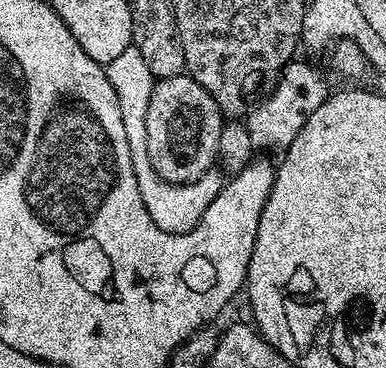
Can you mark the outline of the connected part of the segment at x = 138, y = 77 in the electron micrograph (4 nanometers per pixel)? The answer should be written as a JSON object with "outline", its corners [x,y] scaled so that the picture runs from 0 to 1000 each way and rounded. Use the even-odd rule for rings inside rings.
{"outline":[[[342,120],[303,152],[303,163],[275,171],[277,215],[293,228],[293,250],[303,261],[303,293],[313,293],[313,329],[324,337],[324,380],[334,380],[334,424],[345,424],[345,467],[355,478],[355,514],[365,519],[365,543],[376,543],[376,565],[386,587],[396,587],[396,609],[440,636],[477,636],[516,606],[531,587],[531,565],[552,554],[562,522],[578,516],[583,473],[575,459],[534,462],[510,489],[497,495],[440,495],[407,467],[407,457],[386,435],[386,391],[376,359],[376,315],[386,293],[386,261],[404,228],[404,209],[391,198],[376,152],[365,152],[360,128]]]}

